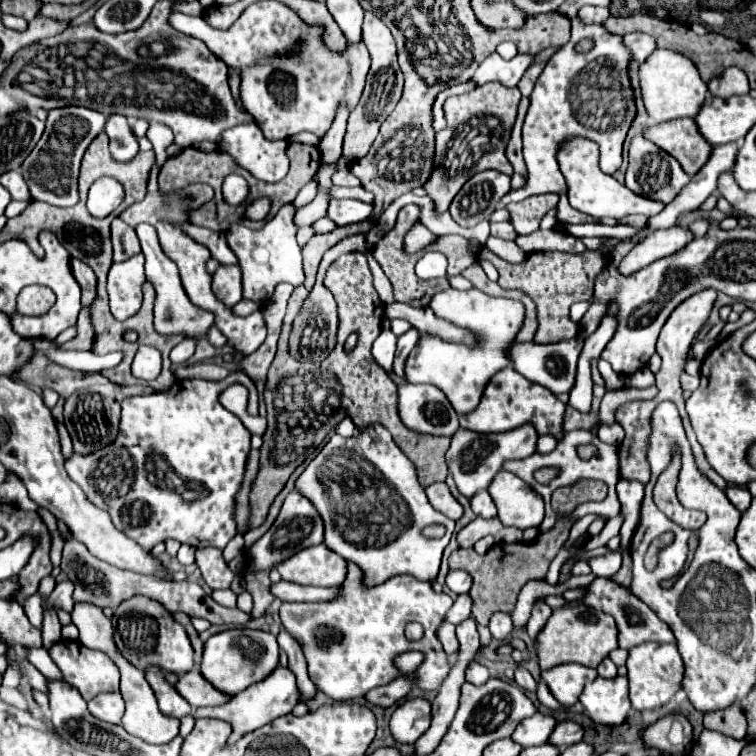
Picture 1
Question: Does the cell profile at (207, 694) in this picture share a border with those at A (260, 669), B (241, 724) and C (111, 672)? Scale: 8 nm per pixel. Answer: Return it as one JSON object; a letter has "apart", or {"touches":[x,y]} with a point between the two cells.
{"A":{"touches":[213,686]},"B":{"touches":[213,706]},"C":"apart"}

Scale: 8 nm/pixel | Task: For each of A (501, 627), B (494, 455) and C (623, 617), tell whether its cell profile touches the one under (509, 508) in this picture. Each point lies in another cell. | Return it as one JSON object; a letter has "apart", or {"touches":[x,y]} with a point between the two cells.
{"A":"apart","B":{"touches":[492,479]},"C":"apart"}

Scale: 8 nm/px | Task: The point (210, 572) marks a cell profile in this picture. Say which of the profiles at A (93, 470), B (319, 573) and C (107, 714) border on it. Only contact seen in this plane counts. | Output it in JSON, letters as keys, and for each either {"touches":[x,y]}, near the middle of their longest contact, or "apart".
{"A":{"touches":[210,546]},"B":"apart","C":"apart"}

